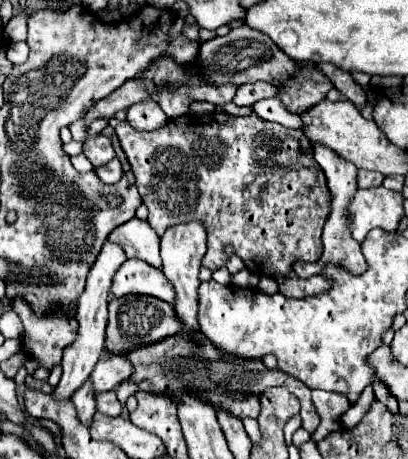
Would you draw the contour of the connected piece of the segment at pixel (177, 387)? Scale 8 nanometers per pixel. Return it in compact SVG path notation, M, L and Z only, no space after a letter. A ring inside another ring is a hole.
M182 332L168 336L166 340L158 340L152 344L140 344L122 354L134 368L132 376L126 382L132 382L138 386L138 392L150 392L150 394L166 394L174 398L178 404L184 394L198 396L206 402L210 402L216 412L224 410L232 416L244 418L258 418L260 414L260 394L266 388L272 386L284 386L290 390L302 404L300 416L302 416L302 428L306 432L314 432L320 424L320 414L316 406L312 404L312 398L308 396L306 384L302 384L298 378L288 376L280 368L266 368L262 360L254 358L240 358L234 354L226 354L220 348L216 348L204 334L194 332Z

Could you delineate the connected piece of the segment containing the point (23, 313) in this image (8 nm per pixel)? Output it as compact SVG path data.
M14 298L12 308L24 324L22 352L46 370L62 364L64 348L70 346L76 336L76 320L72 318L72 312L38 318L22 298Z

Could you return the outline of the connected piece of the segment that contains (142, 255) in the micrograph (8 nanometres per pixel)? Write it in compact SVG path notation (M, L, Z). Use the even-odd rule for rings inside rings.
M128 220L114 228L110 240L120 244L128 258L138 258L154 268L162 268L160 260L160 236L150 228L146 220Z

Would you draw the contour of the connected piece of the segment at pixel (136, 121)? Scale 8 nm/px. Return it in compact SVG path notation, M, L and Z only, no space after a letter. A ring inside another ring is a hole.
M138 102L128 108L126 120L136 130L156 130L162 124L166 124L168 116L162 112L162 108L156 102Z

